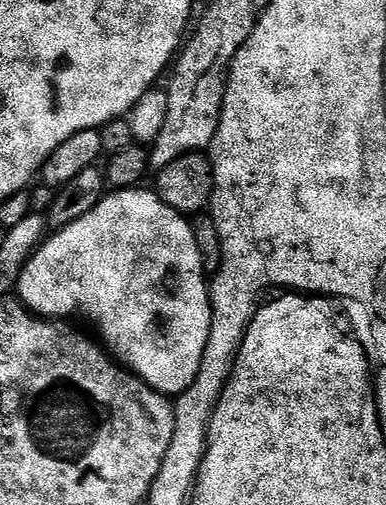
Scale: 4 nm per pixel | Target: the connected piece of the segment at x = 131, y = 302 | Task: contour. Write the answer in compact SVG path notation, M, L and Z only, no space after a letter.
M123 186L115 193L104 195L93 210L73 223L66 224L54 234L48 235L43 243L31 253L31 259L23 266L17 281L17 296L24 308L44 318L71 318L67 316L84 316L99 331L98 339L102 347L132 376L138 376L155 392L168 398L176 398L194 382L202 364L203 351L209 341L211 324L210 294L208 292L209 276L203 267L203 256L198 248L192 221L186 215L173 210L154 190L146 192L143 186Z

